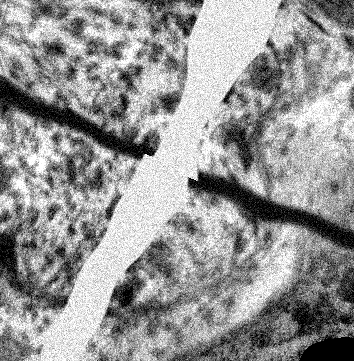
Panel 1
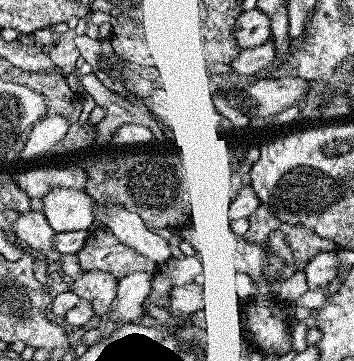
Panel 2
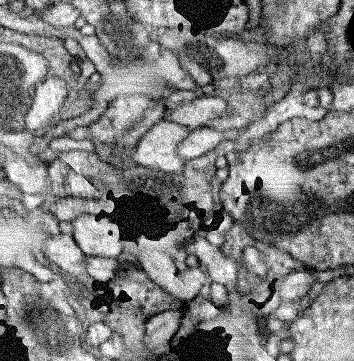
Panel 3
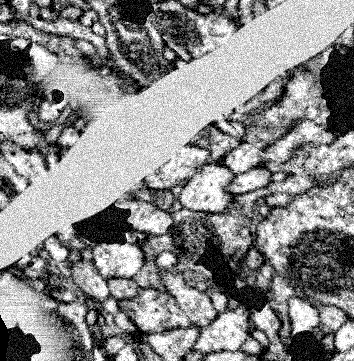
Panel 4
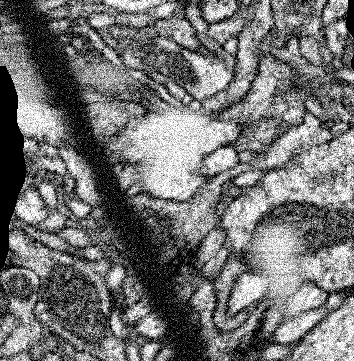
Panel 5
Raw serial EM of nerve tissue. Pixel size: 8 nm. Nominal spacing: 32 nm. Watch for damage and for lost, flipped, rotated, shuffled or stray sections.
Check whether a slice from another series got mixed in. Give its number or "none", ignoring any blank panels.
1

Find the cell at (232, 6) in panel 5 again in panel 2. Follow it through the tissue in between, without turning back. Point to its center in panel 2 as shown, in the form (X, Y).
(252, 29)

